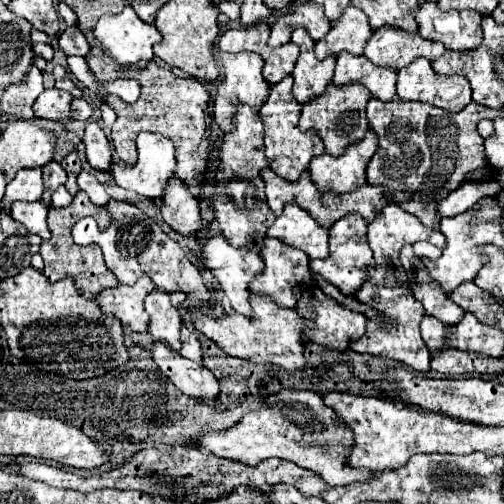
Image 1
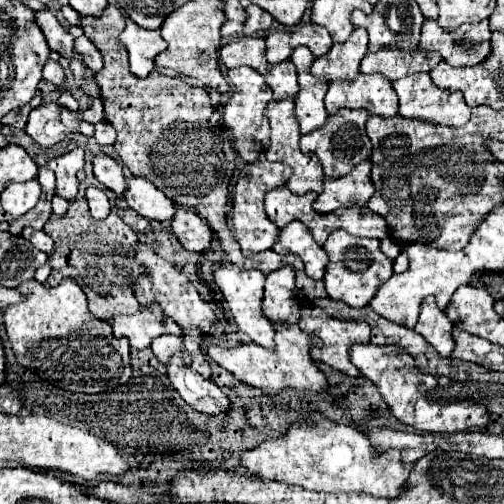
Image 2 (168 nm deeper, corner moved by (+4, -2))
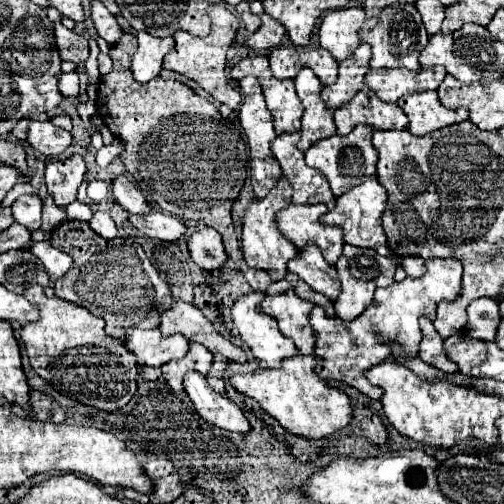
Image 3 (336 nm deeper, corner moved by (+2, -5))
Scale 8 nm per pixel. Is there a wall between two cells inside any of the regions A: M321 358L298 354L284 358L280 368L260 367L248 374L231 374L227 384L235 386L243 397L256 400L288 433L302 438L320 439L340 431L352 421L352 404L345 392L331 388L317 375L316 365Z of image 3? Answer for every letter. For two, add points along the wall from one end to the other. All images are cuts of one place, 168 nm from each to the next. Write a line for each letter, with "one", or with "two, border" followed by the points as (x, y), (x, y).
A: one

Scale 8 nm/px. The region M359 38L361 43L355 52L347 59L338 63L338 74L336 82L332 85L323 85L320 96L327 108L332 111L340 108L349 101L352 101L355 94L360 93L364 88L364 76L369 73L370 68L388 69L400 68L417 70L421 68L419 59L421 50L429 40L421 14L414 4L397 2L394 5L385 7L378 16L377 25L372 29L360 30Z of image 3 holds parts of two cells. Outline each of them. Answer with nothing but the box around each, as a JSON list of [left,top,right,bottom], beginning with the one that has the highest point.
[[359,2,429,70],[320,42,371,111]]

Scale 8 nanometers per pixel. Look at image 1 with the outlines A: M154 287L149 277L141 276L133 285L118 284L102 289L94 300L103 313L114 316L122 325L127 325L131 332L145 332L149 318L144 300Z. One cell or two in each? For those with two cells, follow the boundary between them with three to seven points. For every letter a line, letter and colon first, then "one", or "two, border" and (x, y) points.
A: one

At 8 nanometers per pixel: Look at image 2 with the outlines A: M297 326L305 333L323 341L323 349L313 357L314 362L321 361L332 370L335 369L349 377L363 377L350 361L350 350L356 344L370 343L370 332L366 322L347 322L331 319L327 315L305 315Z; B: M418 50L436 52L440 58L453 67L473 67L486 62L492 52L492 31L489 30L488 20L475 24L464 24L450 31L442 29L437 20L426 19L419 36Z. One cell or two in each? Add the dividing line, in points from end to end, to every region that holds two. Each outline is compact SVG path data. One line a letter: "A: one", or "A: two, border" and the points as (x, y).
A: one
B: one

